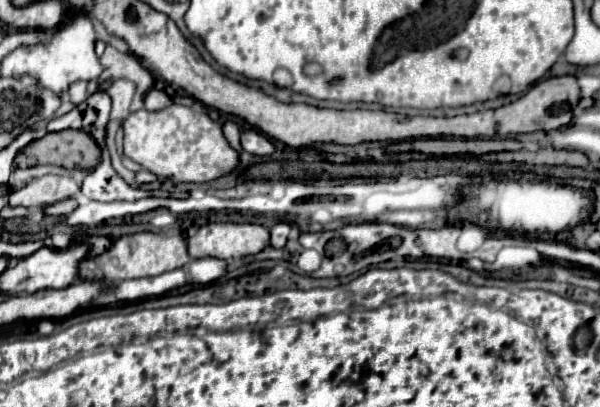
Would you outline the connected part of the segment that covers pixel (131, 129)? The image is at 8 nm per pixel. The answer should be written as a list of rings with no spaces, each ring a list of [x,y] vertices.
[[[171,104],[155,112],[145,108],[131,112],[123,122],[123,132],[125,156],[155,176],[171,178],[177,182],[209,182],[229,174],[229,170],[235,170],[239,164],[239,154],[225,140],[221,124],[211,120],[205,112],[195,112],[183,104]]]

